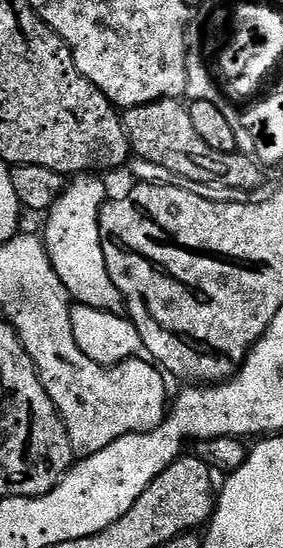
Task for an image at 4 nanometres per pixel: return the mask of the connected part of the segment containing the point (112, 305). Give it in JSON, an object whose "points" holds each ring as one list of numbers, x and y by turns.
{"points":[[83,174,64,187,57,202,46,213,47,225,41,231,41,239,57,278,61,278,64,290,75,304,93,306,121,316,125,312,123,296,117,286,113,286,113,278,109,278,109,266,105,266,105,254,101,250,99,215,109,199,109,193,99,180,102,179,98,175]]}

